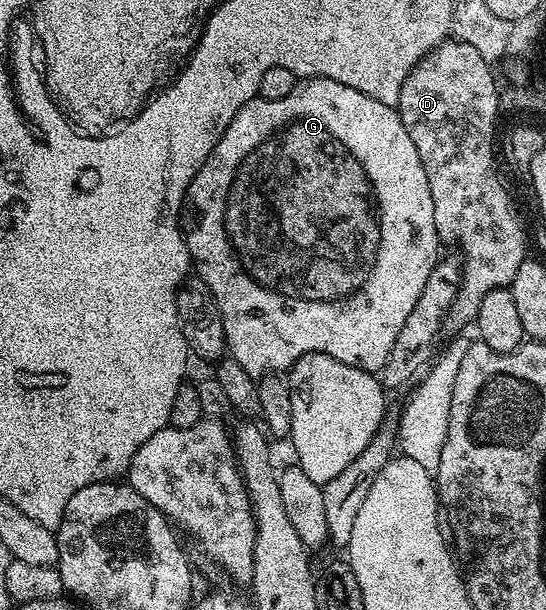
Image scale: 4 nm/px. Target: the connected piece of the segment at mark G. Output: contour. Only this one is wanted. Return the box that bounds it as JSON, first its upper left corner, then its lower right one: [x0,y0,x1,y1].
[181,77,441,379]

